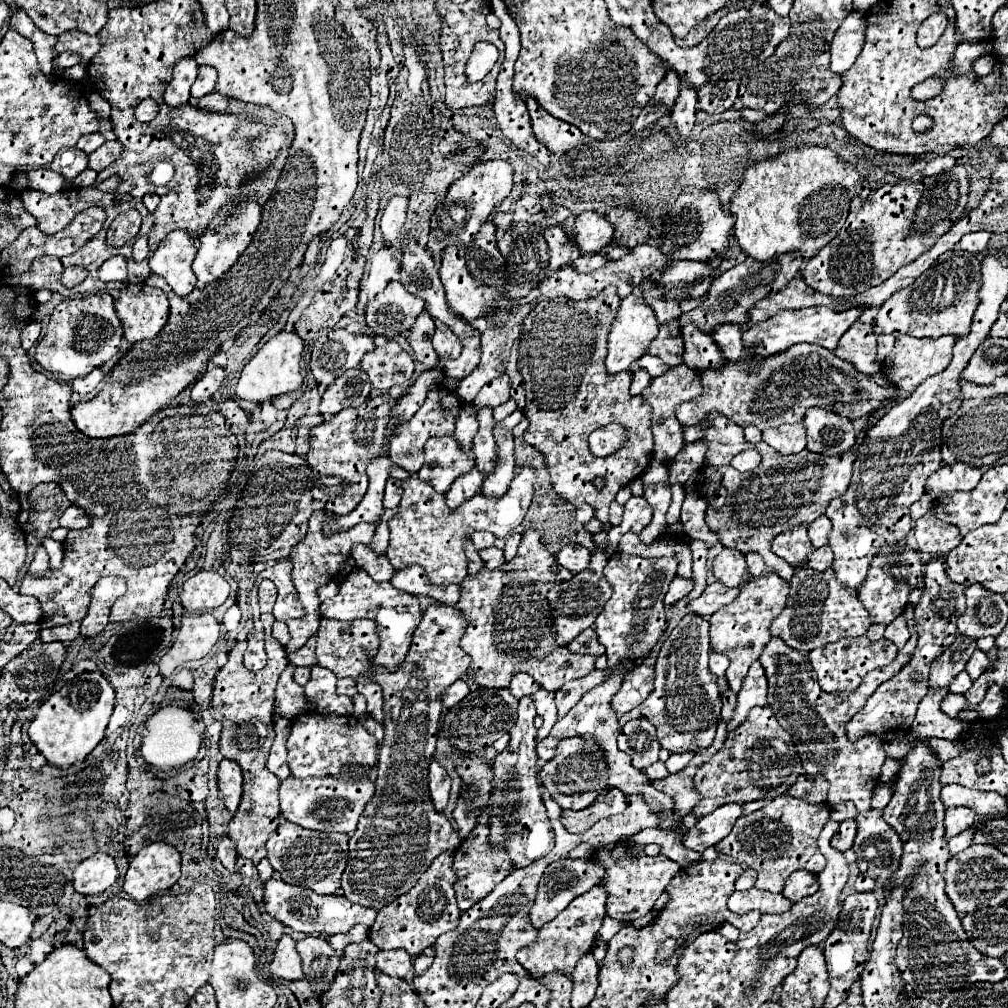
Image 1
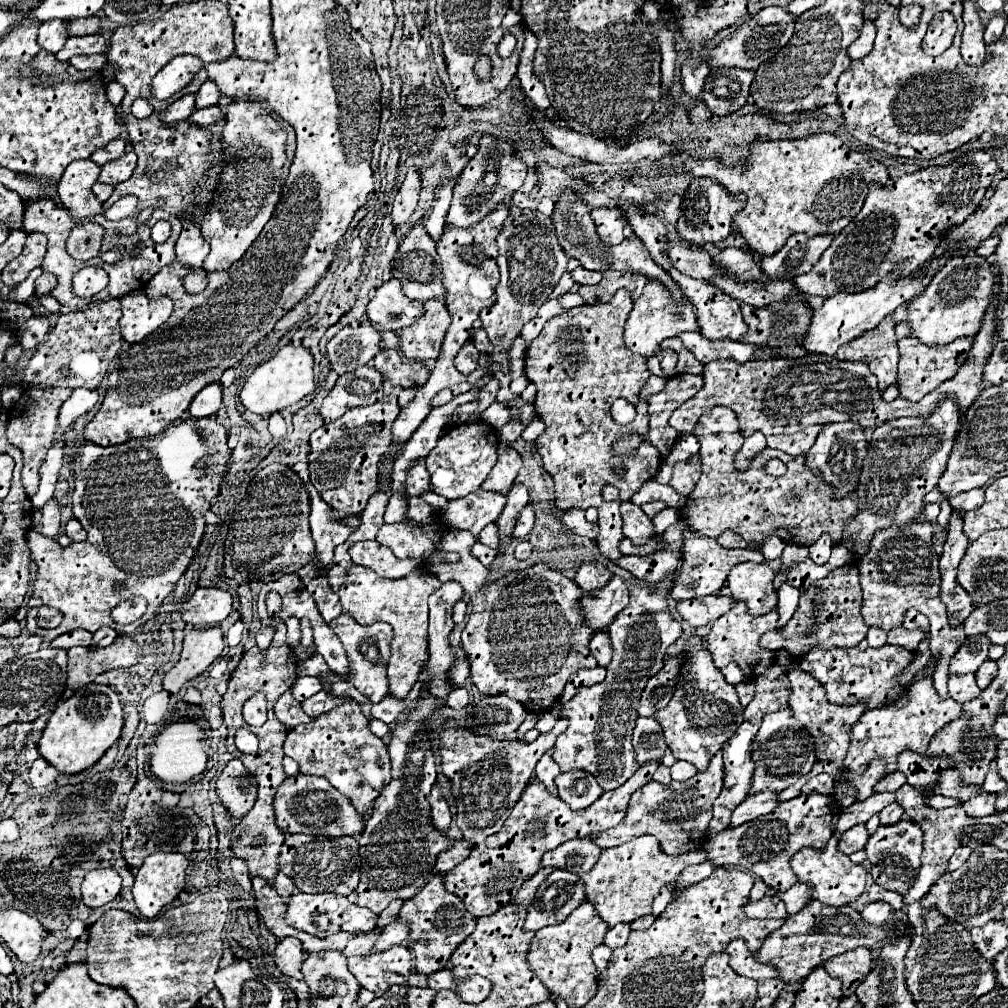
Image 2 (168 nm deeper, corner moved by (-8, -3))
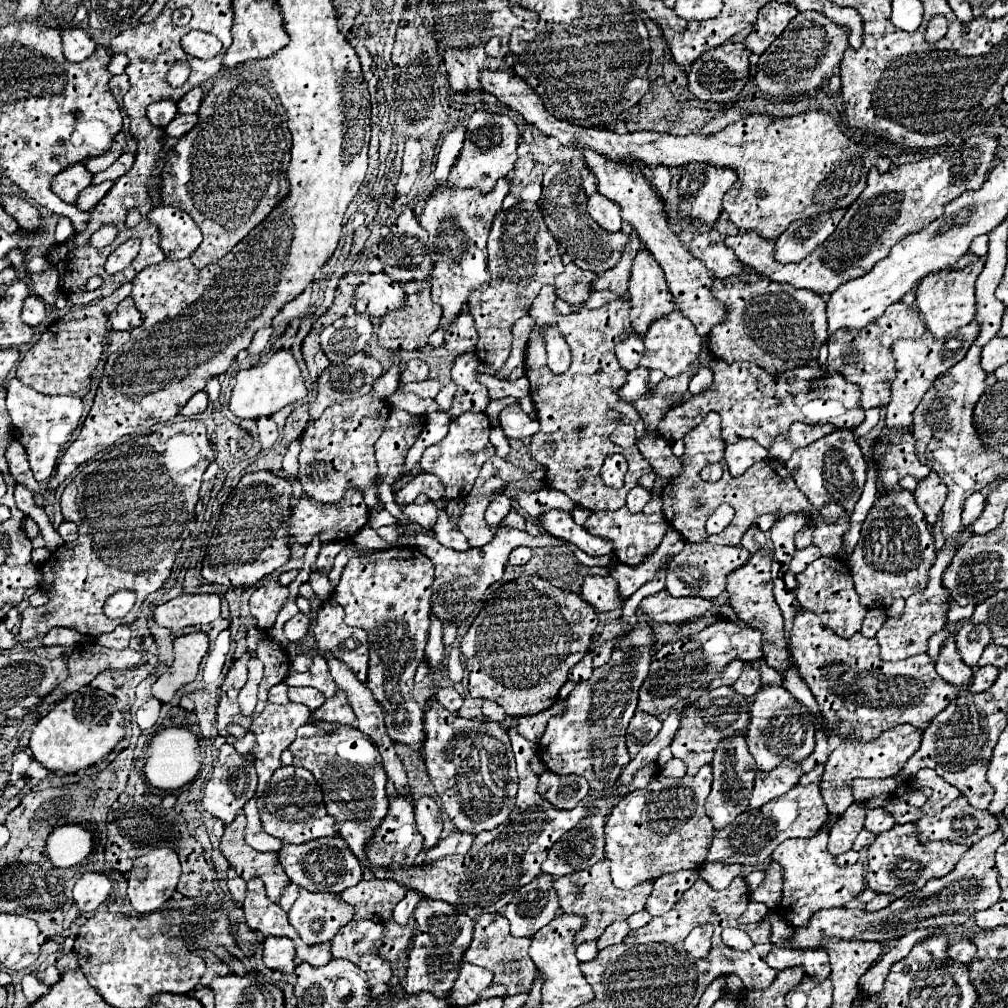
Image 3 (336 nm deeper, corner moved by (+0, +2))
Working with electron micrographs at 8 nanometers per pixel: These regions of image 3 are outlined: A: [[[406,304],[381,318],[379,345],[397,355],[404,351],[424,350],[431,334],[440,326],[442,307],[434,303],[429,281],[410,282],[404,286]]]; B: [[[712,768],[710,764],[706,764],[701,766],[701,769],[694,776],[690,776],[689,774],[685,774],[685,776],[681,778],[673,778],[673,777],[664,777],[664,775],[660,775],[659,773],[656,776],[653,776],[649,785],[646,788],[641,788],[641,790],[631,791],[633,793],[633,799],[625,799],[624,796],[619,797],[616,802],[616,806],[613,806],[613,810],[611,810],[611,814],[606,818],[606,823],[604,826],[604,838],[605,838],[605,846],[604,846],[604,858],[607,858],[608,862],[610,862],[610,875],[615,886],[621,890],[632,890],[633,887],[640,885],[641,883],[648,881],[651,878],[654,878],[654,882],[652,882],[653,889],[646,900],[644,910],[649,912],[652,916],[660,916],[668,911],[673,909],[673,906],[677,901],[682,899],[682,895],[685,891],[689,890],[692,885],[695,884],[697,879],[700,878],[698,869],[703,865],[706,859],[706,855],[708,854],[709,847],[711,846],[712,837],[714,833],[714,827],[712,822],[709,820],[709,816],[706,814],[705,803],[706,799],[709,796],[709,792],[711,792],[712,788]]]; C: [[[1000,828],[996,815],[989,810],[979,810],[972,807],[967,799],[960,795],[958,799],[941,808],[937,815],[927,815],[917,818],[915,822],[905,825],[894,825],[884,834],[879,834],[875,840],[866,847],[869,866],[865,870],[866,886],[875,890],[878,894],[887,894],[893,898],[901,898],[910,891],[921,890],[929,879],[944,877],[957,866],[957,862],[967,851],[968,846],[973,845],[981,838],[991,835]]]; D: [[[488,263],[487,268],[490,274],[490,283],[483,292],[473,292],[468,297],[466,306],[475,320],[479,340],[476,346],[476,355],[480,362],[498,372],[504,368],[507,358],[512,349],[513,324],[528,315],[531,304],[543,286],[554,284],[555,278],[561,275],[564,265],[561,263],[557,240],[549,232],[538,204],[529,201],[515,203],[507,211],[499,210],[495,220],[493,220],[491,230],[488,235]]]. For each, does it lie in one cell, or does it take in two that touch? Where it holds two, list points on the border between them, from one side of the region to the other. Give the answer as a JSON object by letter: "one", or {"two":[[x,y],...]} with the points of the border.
{"A":"one","B":{"two":[[697,870],[674,870],[660,874],[655,879]]},"C":{"two":[[914,822],[918,841],[922,845],[934,841],[968,845]]},"D":"one"}

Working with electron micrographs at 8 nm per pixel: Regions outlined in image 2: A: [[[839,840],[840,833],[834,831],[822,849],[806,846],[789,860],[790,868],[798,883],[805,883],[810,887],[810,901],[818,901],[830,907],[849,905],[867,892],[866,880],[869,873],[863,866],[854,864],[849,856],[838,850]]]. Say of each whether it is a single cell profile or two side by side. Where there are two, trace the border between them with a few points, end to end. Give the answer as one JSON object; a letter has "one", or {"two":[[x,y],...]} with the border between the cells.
{"A":"one"}

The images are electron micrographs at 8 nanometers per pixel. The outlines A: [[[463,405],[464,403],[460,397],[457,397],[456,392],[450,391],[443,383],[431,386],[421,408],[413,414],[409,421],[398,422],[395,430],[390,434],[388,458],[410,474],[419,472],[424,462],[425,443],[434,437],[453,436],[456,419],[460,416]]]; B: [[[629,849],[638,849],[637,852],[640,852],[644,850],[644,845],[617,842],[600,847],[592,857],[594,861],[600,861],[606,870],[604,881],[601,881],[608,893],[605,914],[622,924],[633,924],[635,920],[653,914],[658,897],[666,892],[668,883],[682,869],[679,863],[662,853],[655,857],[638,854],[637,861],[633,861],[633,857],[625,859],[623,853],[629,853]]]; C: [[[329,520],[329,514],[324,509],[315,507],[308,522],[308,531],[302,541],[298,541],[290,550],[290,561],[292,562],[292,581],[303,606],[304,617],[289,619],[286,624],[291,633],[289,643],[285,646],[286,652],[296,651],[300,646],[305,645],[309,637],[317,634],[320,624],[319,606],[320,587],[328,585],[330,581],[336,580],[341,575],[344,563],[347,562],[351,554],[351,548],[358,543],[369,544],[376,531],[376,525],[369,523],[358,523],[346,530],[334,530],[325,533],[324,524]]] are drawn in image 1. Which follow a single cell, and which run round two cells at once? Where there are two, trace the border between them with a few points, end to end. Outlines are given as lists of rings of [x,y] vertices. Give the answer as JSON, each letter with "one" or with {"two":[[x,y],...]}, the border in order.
{"A":"one","B":"one","C":"one"}

